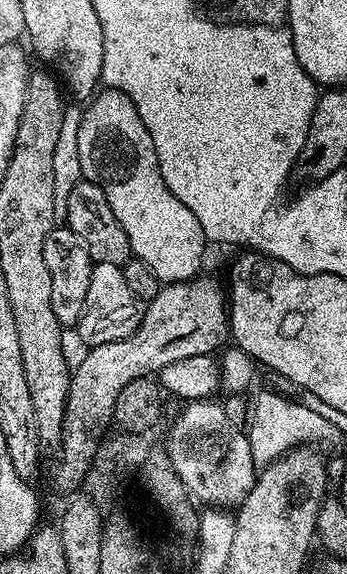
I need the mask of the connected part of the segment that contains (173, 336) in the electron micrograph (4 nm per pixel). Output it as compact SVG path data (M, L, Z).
M197 275L191 281L174 281L165 284L154 295L152 301L147 302L143 310L140 326L128 338L116 342L102 342L87 350L86 355L80 361L80 366L73 368L68 383L68 402L64 408L64 430L60 436L58 455L60 461L70 461L72 467L80 463L76 459L76 453L84 453L86 445L80 445L86 437L86 431L92 429L107 430L107 425L113 420L115 400L121 394L122 389L132 380L140 377L151 378L159 374L166 363L175 363L177 359L187 359L190 355L215 354L216 348L223 343L224 337L230 333L230 305L226 300L226 289L219 285L212 277Z

